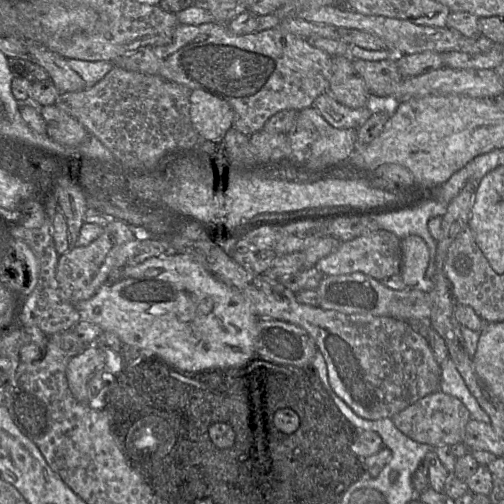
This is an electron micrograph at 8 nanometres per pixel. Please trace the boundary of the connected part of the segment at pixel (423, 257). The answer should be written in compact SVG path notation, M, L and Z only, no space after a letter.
M408 235L401 240L400 275L408 287L422 282L429 262L429 249L418 235Z

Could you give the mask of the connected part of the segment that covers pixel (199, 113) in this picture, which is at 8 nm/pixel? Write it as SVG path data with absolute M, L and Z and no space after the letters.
M201 89L191 90L190 119L203 141L221 140L233 126L234 111L223 99Z

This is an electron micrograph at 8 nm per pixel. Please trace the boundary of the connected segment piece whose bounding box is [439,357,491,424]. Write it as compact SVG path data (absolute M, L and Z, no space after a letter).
M448 357L440 364L440 367L439 390L459 399L469 411L472 419L491 424L488 414L480 407L477 400L470 393L452 360Z

